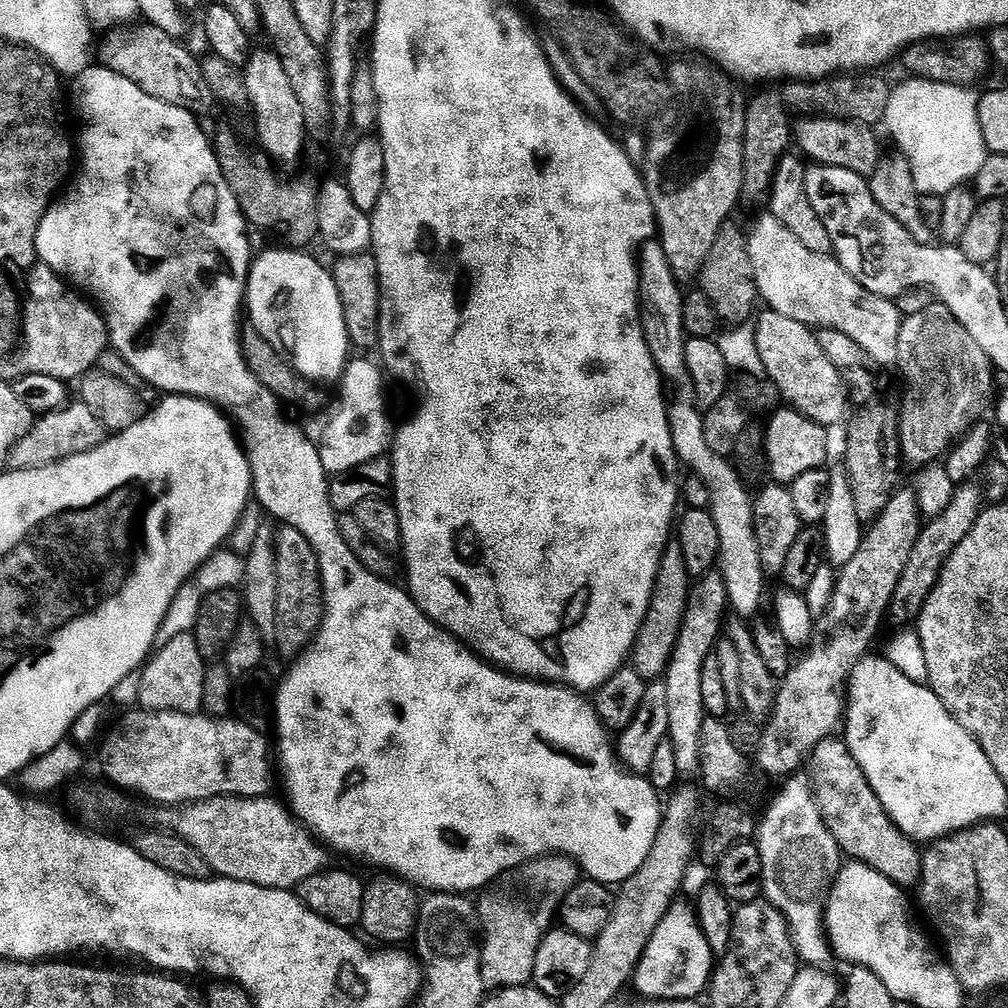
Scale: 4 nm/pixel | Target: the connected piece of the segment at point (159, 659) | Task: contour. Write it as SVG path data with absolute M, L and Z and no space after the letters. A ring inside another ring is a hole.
M192 632L178 634L178 638L156 648L141 671L141 690L138 701L141 709L149 712L191 712L202 709L203 680L206 662L198 650L198 642Z

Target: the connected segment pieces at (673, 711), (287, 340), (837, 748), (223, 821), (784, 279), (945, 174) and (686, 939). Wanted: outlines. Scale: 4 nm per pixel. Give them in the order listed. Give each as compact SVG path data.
M713 570L699 582L693 583L688 593L684 625L676 649L662 675L670 709L670 730L667 740L674 746L678 774L681 778L696 778L700 774L702 722L706 715L702 702L702 666L706 658L716 651L716 641L721 639L726 628L726 613L729 608L726 582L719 571Z
M279 246L268 252L264 260L257 259L248 273L249 285L256 288L256 318L254 325L261 332L262 338L282 354L291 369L308 382L314 380L339 381L344 375L344 368L350 359L350 341L346 330L346 318L331 271L323 268L318 261L304 250L289 250Z
M829 738L812 752L810 757L810 779L814 785L816 801L824 821L831 830L836 845L845 857L878 870L886 878L908 890L920 883L922 852L917 841L912 840L886 814L878 794L870 786L862 766L854 762L847 743L840 738Z
M271 795L255 796L219 796L209 800L199 800L179 809L176 816L174 831L182 837L208 864L209 869L217 877L225 880L237 880L263 888L282 888L296 890L306 878L325 871L325 845L313 833L309 832L287 807L284 808L278 801L272 800Z
M764 214L753 226L752 232L750 228L747 237L748 253L754 266L754 278L760 291L760 300L768 303L765 305L771 311L786 314L786 318L794 318L794 322L807 324L813 330L829 328L854 338L854 342L862 346L873 365L881 364L882 367L888 368L897 363L898 334L902 317L889 297L866 290L836 261L835 255L806 250L806 246L802 246L802 242L798 242L798 238L794 238L794 234L790 234L790 230L786 230L786 226L782 226L782 222L778 222L778 218L770 214Z
M908 78L905 84L892 88L882 124L888 127L893 142L900 147L897 148L899 155L905 156L910 162L916 189L922 194L943 197L950 190L975 181L978 170L982 170L982 162L986 162L990 154L983 140L982 126L979 125L980 96L968 88L971 87L963 83L943 84L919 78Z
M677 902L658 922L646 954L642 954L636 968L634 988L637 988L648 1002L653 1000L696 1000L707 989L714 971L714 957L706 934L702 934L700 921L697 920L693 907Z

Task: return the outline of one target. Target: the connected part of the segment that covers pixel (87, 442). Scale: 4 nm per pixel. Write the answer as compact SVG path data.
M69 402L63 408L45 412L33 423L32 429L13 446L8 455L7 467L14 472L45 468L66 458L74 458L83 452L99 448L106 439L106 430L82 402Z

